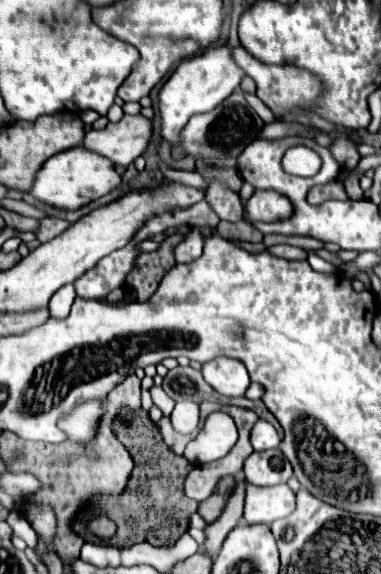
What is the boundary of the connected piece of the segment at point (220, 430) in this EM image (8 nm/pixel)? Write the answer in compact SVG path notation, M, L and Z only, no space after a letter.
M212 412L206 418L204 428L198 432L198 436L186 446L184 456L192 464L204 464L224 458L232 446L236 444L236 424L234 420L224 412Z

